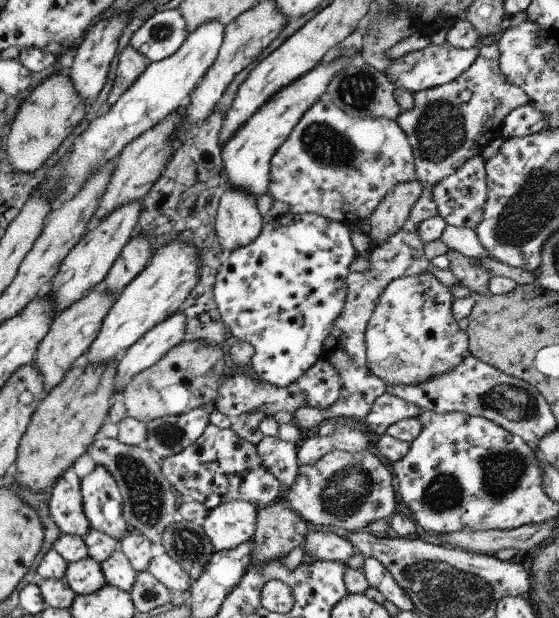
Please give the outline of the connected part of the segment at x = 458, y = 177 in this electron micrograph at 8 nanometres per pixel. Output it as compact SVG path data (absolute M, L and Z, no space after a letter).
M482 154L471 156L453 174L447 176L431 188L430 197L438 215L447 225L474 229L481 222L483 205L486 199L484 160Z

